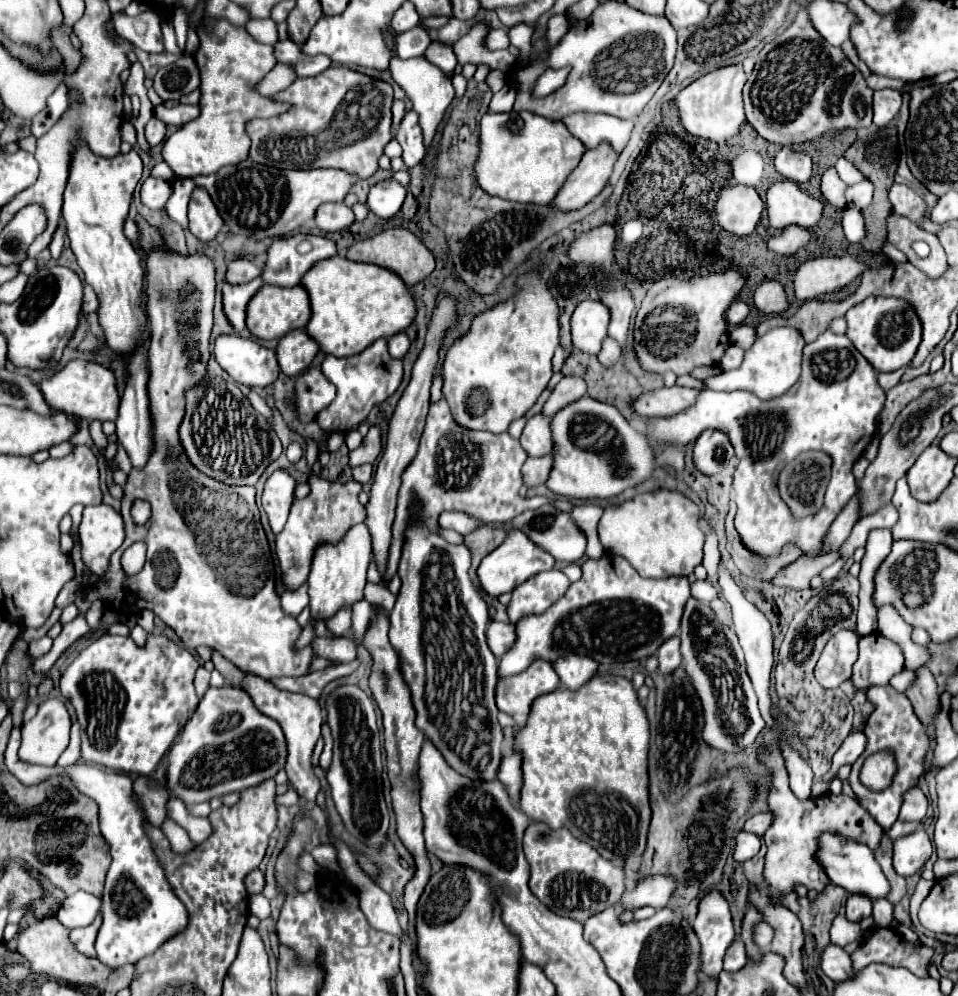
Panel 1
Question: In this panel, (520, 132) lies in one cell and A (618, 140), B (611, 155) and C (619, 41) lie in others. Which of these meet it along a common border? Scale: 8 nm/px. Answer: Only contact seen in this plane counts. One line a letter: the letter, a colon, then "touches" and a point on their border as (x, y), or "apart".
A: touches (573, 134)
B: touches (568, 177)
C: touches (538, 114)

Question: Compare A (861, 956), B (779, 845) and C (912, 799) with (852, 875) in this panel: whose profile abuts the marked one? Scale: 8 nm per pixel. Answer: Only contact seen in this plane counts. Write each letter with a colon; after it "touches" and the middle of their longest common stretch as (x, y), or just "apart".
A: apart
B: touches (841, 835)
C: apart

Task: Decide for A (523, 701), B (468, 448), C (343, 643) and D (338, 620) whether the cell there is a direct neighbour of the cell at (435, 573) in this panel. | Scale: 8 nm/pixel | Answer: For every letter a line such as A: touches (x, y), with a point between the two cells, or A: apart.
A: touches (495, 698)
B: touches (404, 539)
C: apart
D: apart

